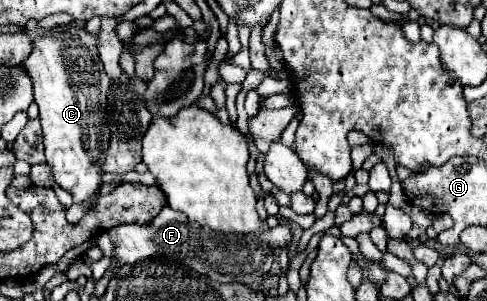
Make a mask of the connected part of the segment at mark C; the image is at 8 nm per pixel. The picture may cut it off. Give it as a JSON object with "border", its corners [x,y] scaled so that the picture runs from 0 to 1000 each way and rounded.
{"border":[[[142,90],[138,110],[133,110],[133,103],[117,103],[109,123],[101,116],[101,123],[76,130],[76,136],[68,143],[64,183],[51,196],[47,216],[51,216],[51,229],[55,229],[55,243],[60,243],[64,269],[68,269],[72,336],[76,336],[76,349],[80,349],[80,395],[84,395],[84,415],[88,415],[92,522],[97,522],[97,542],[101,542],[101,555],[105,555],[105,568],[109,568],[109,588],[113,588],[113,601],[117,601],[121,621],[129,621],[133,635],[142,635],[142,641],[150,648],[150,674],[170,674],[170,668],[179,668],[179,674],[183,674],[183,694],[191,694],[191,681],[199,681],[199,641],[203,641],[203,628],[207,628],[207,615],[211,615],[211,601],[207,601],[207,581],[211,581],[207,548],[211,548],[211,535],[216,535],[220,488],[224,488],[224,415],[220,415],[220,362],[216,362],[216,355],[220,355],[220,302],[224,302],[224,282],[228,282],[228,262],[224,262],[220,243],[207,229],[203,176],[199,176],[199,156],[195,156],[195,116],[183,116],[183,110],[175,110],[170,96],[166,96],[166,110],[150,110],[146,96],[154,96],[154,90]]]}

